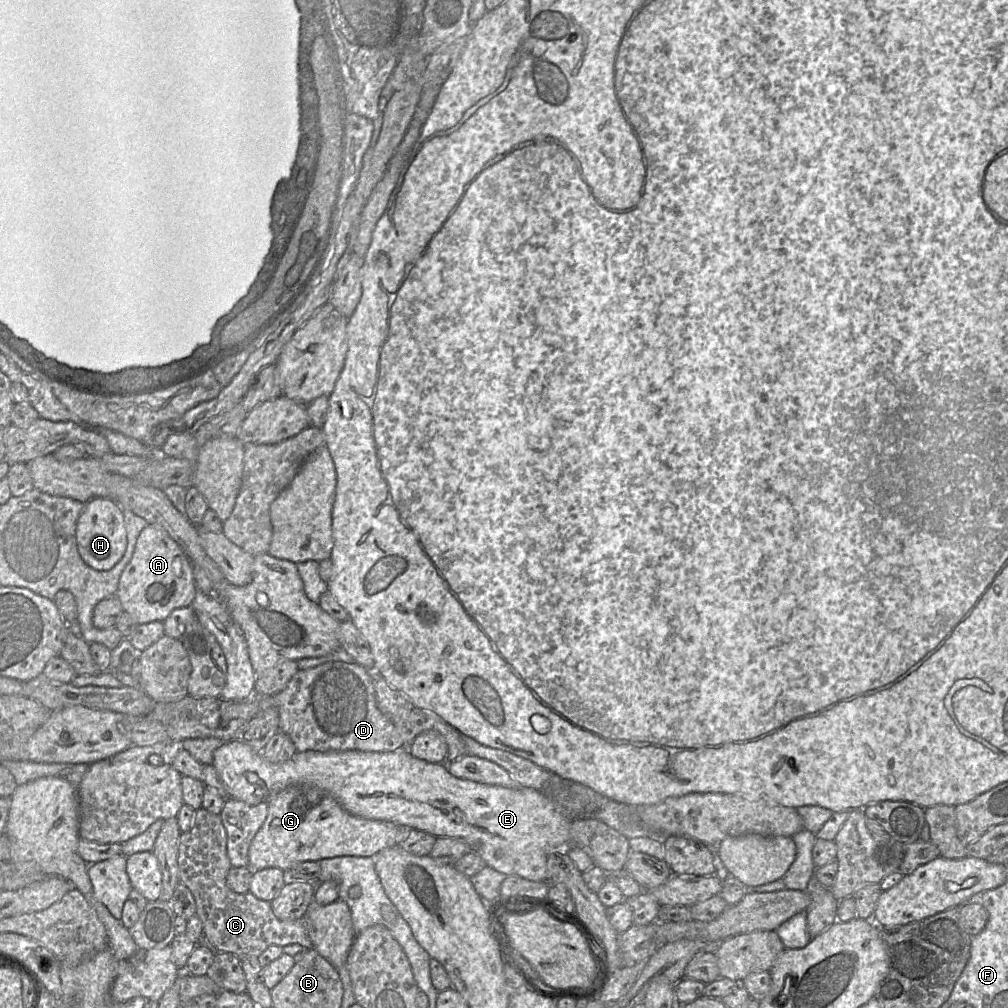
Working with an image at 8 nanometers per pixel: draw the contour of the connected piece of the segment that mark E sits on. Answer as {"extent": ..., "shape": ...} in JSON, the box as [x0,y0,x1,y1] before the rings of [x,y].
{"extent":[213,740,570,882],"shape":[[[232,740],[225,742],[222,746],[217,748],[213,753],[213,767],[217,770],[222,778],[228,793],[228,797],[243,801],[249,805],[257,805],[261,802],[267,802],[272,796],[284,790],[285,788],[295,784],[313,784],[318,788],[328,792],[332,795],[345,810],[351,814],[379,821],[388,821],[398,825],[410,827],[411,829],[421,830],[429,833],[437,838],[452,837],[461,838],[470,844],[472,851],[475,851],[485,861],[486,865],[494,870],[505,875],[517,875],[534,882],[541,882],[547,880],[547,856],[550,852],[561,850],[569,846],[569,827],[570,820],[568,820],[554,804],[540,791],[528,787],[506,788],[498,785],[489,785],[472,780],[461,779],[451,775],[447,770],[447,764],[430,763],[422,759],[412,756],[408,749],[401,749],[393,752],[360,752],[360,751],[329,751],[317,752],[306,751],[296,752],[295,755],[282,763],[270,763],[266,761],[258,752],[255,752],[249,745],[240,740]]]}

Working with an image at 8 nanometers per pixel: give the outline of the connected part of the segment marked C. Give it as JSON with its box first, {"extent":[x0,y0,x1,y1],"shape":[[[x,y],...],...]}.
{"extent":[178,808,313,959],"shape":[[[204,808],[195,810],[190,830],[181,832],[178,849],[179,881],[191,891],[196,914],[203,924],[204,937],[215,952],[230,952],[239,959],[262,954],[270,945],[284,947],[300,944],[313,948],[304,916],[297,920],[278,919],[271,902],[255,897],[250,891],[239,894],[226,884],[231,863],[227,855],[227,833],[220,815]]]}

